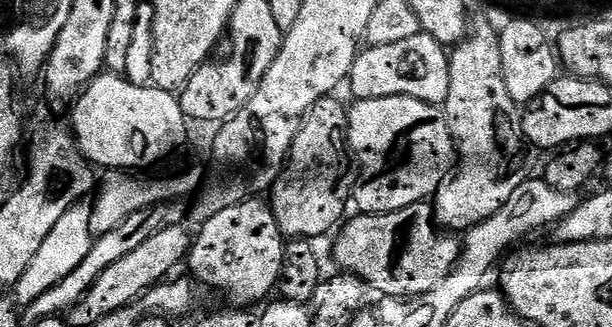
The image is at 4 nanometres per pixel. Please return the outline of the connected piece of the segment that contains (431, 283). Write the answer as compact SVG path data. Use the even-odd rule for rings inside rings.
M428 200L416 201L411 207L390 213L362 213L351 217L336 234L333 257L344 272L363 278L385 297L417 297L434 289L457 266L461 257L462 238L453 231L437 234L435 209Z

